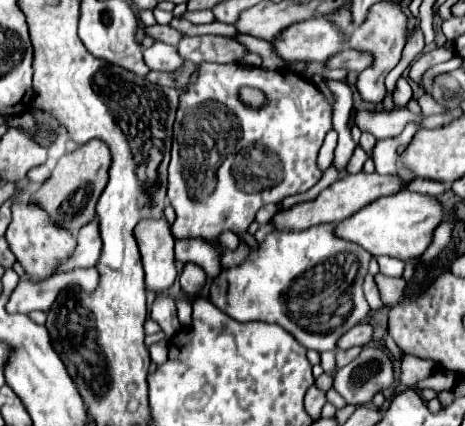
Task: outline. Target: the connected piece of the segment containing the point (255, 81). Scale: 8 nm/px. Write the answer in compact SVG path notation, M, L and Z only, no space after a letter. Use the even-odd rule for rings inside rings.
M202 63L198 81L180 95L174 123L168 199L176 213L171 227L175 239L198 237L220 249L220 269L244 263L246 255L250 255L248 243L242 241L236 251L228 251L218 245L218 237L224 231L246 235L262 205L314 187L322 177L316 167L316 157L328 131L332 131L328 99L312 81L306 81L294 71L270 71L242 63ZM244 85L262 89L268 105L262 109L242 107L238 89ZM242 153L246 153L246 163L244 157L240 157ZM244 165L244 177L248 179L242 179L246 183L240 185L234 171L244 169Z

